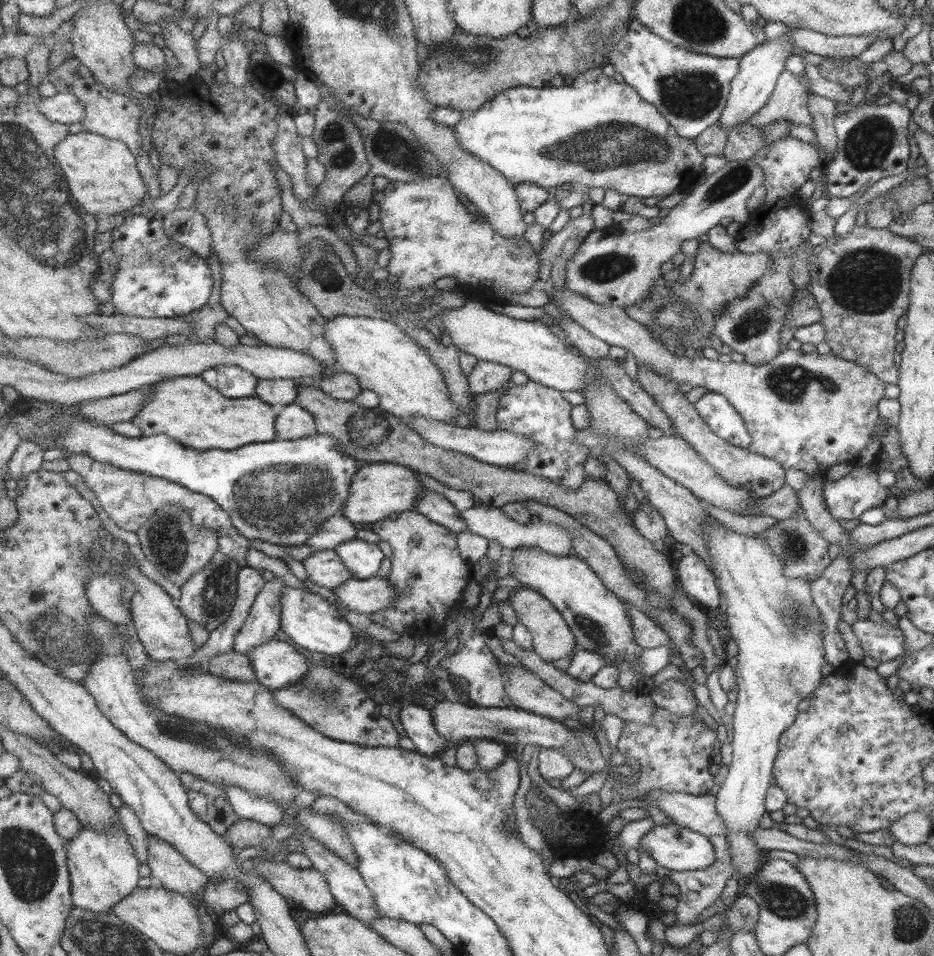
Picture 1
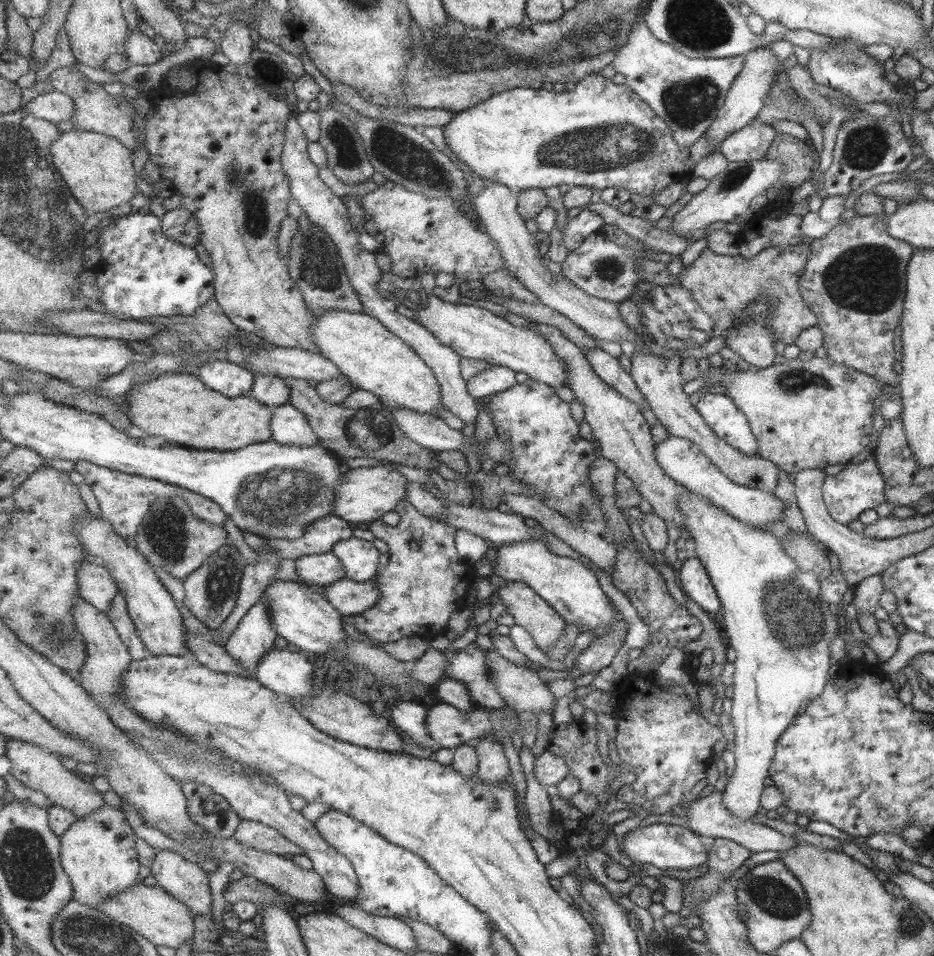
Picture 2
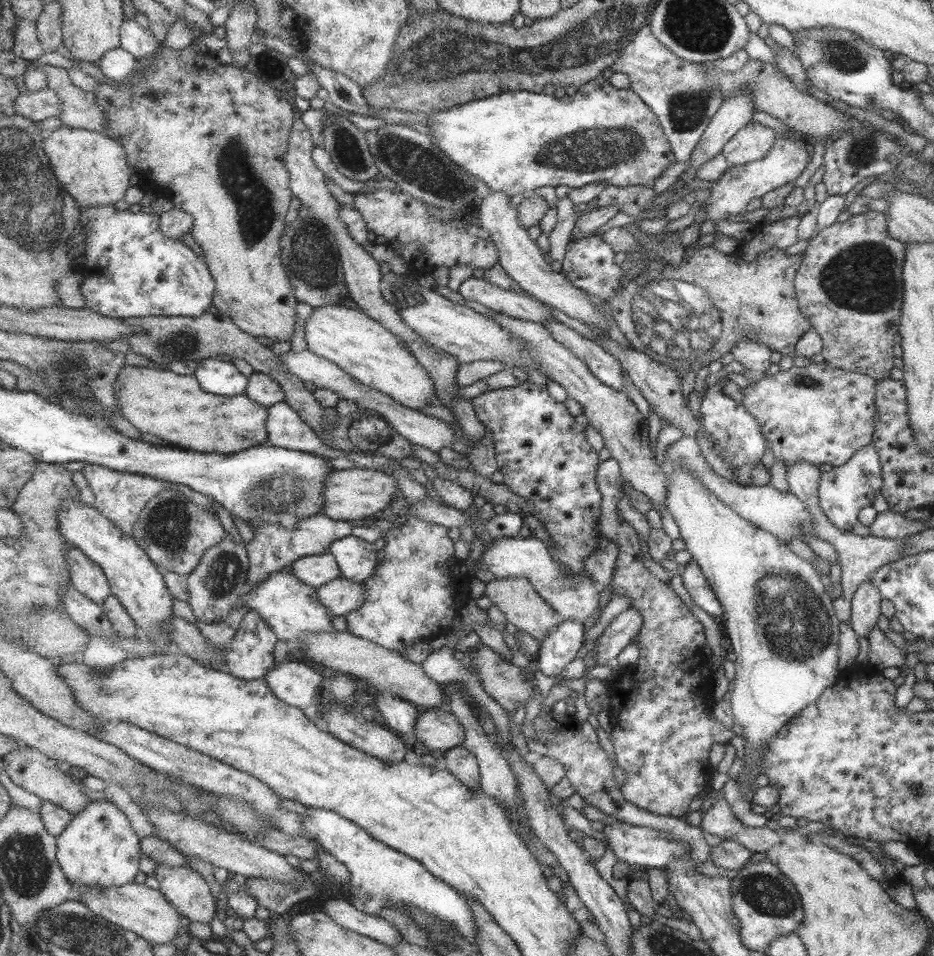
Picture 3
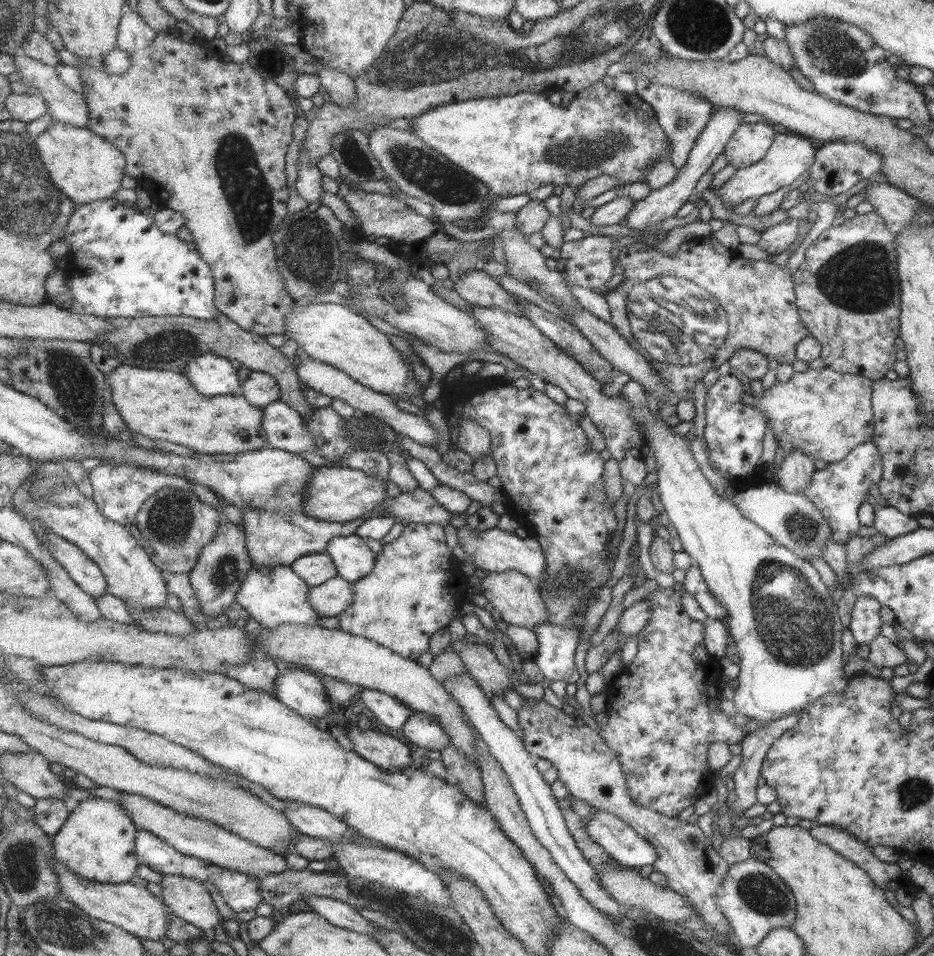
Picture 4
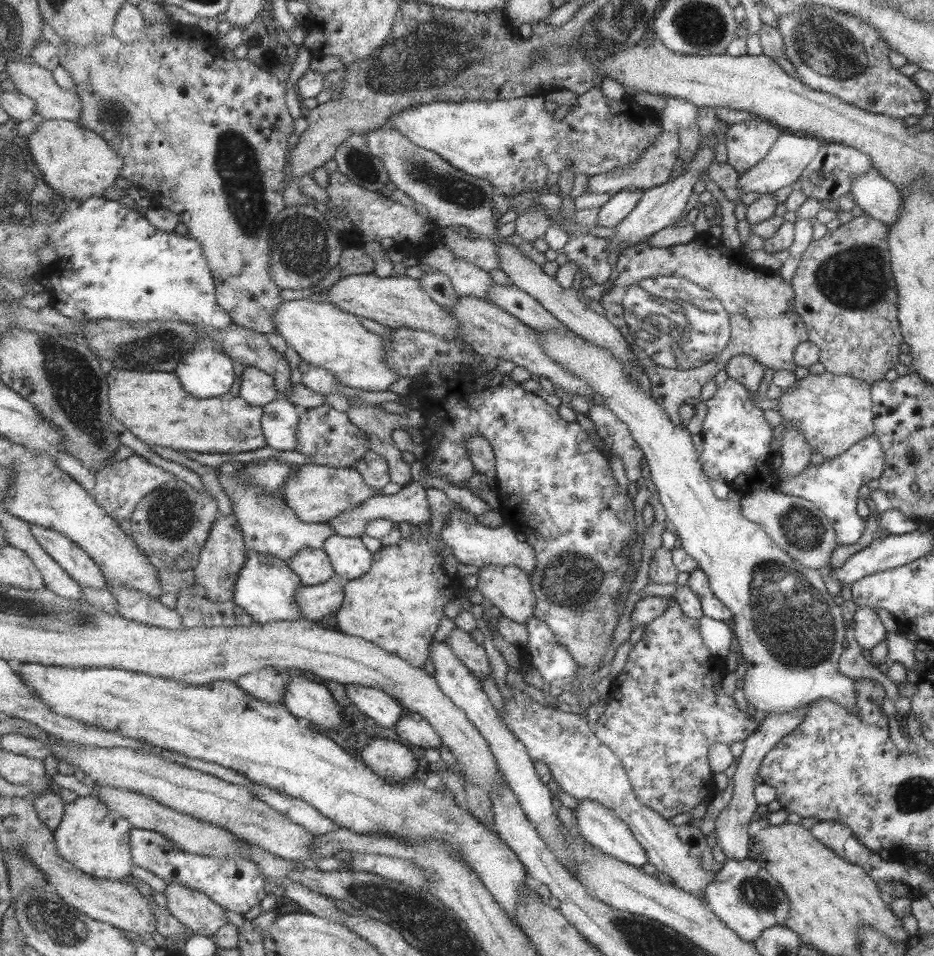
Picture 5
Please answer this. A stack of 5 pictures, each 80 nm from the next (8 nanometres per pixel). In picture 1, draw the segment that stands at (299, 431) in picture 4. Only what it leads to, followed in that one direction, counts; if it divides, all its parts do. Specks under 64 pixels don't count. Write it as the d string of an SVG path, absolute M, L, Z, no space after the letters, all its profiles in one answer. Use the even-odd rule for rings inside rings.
M297 403L278 410L276 420L277 436L281 440L299 440L318 434L313 414Z

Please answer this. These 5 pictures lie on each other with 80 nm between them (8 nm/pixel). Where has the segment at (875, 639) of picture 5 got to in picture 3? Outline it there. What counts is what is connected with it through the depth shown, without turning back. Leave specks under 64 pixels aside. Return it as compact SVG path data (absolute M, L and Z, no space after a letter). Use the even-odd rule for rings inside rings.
M868 581L861 583L854 592L850 605L849 624L857 637L867 637L876 626L880 615L880 594Z

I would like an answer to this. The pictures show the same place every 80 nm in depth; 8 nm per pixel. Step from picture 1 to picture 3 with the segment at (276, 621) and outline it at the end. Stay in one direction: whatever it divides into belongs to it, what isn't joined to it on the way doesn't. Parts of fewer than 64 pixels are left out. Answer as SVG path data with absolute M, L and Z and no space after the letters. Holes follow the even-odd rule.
M250 610L242 622L243 625L237 631L233 645L225 653L227 672L245 681L265 679L265 675L275 667L273 650L277 646L277 635L273 633L273 628L263 621L261 613L257 613L257 610Z

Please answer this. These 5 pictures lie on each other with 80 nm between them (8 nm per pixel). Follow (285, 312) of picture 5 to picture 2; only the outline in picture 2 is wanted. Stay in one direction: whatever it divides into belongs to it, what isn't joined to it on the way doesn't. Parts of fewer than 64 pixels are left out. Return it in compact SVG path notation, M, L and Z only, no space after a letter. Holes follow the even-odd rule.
M333 309L313 321L311 332L320 353L332 360L359 388L376 394L387 409L405 408L437 416L437 409L446 408L433 369L377 317Z

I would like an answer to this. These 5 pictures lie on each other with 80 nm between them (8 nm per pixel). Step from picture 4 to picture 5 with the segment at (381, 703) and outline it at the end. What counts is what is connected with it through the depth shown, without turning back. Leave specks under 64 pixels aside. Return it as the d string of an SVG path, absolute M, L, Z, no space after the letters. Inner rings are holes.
M349 684L347 694L361 712L366 713L382 727L395 728L406 710L396 697L389 696L389 693L381 688Z

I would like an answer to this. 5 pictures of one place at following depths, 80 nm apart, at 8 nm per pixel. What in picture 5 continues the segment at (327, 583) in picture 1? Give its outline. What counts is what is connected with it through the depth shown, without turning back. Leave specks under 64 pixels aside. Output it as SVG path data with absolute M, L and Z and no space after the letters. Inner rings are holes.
M302 548L287 563L301 577L305 586L323 584L337 578L333 563L324 548Z

